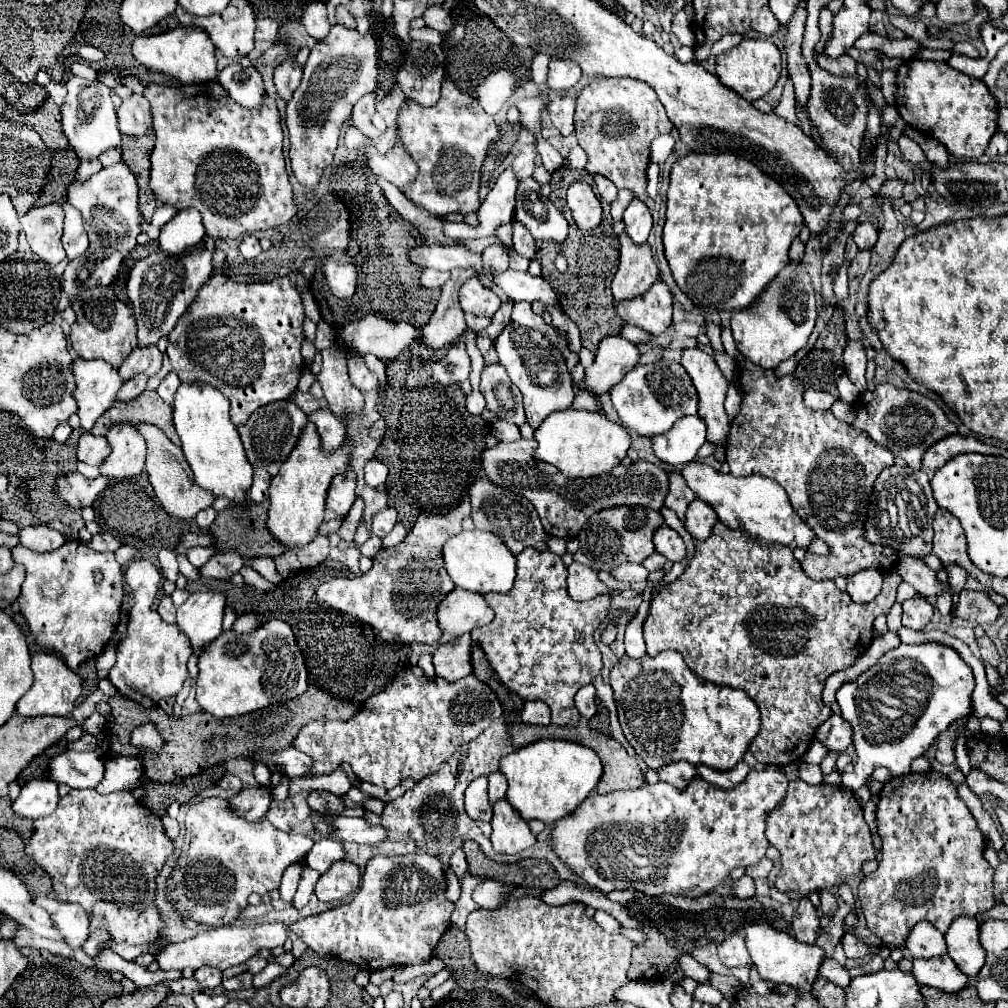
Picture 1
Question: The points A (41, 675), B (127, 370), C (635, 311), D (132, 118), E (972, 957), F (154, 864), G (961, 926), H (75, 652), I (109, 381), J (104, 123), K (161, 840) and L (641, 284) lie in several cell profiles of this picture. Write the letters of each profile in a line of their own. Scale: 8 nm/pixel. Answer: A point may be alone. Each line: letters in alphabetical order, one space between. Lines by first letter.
A
B
C
D
E G
F K
H
I
J
L

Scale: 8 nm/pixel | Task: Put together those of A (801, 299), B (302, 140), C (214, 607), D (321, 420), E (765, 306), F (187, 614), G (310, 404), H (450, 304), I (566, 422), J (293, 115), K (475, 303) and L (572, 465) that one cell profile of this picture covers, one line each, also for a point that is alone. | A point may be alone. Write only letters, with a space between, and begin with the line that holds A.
A E
B J
C F
D
G
H
I L
K

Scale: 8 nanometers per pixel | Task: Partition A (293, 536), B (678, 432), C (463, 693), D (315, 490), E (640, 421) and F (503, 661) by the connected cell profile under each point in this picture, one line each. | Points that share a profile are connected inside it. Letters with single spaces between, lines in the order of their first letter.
A D
B
C
E
F

